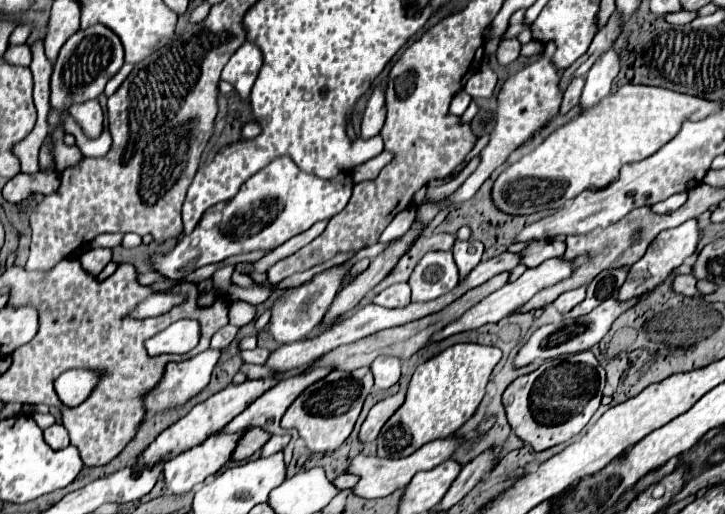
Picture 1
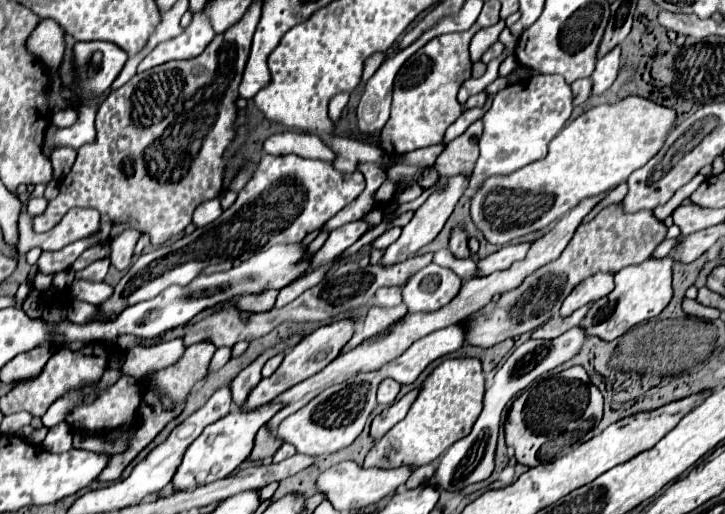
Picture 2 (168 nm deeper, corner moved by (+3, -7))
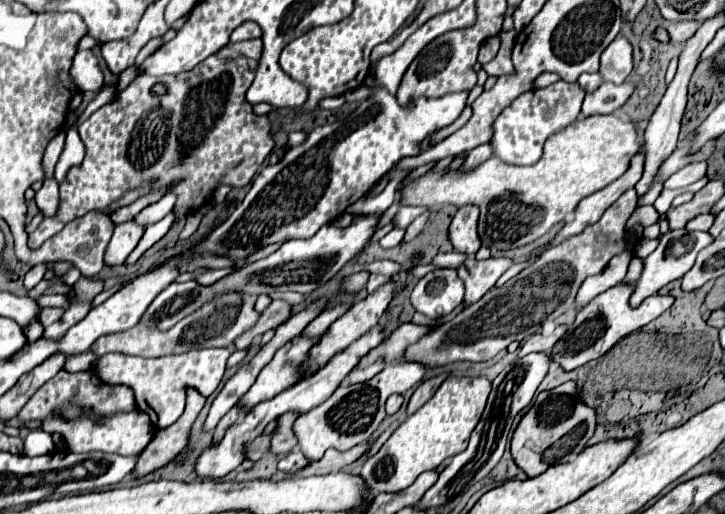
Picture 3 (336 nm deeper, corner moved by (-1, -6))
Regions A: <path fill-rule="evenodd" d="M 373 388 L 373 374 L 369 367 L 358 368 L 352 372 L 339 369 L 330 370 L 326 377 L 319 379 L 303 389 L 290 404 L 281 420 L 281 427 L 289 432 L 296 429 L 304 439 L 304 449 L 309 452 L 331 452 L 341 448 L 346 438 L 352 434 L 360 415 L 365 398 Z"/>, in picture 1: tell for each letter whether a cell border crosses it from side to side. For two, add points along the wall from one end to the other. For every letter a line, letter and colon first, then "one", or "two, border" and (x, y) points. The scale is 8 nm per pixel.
A: one

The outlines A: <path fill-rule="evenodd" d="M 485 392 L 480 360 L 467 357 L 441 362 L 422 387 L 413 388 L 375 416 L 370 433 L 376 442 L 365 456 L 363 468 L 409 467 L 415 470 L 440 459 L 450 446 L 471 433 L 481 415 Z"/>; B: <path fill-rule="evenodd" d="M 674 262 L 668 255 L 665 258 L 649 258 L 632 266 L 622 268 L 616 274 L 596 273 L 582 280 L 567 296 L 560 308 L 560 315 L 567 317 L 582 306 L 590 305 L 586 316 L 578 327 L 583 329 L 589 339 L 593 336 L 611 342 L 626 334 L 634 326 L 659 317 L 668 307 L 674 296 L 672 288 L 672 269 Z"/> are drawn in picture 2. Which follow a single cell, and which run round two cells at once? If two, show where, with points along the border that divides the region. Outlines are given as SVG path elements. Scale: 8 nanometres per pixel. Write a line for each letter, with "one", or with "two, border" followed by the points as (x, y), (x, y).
A: two, border (420, 388), (406, 414), (376, 440)
B: two, border (614, 275), (613, 289), (608, 294), (589, 304)

